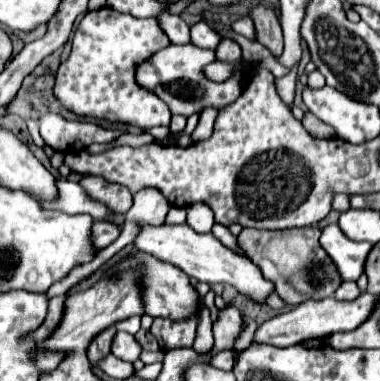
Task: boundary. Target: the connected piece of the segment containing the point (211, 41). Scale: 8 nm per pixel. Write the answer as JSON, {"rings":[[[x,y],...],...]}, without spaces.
{"rings":[[[199,22],[199,24],[191,26],[191,44],[195,44],[197,48],[215,50],[219,40],[221,40],[221,36],[217,32],[213,32],[205,22]]]}

